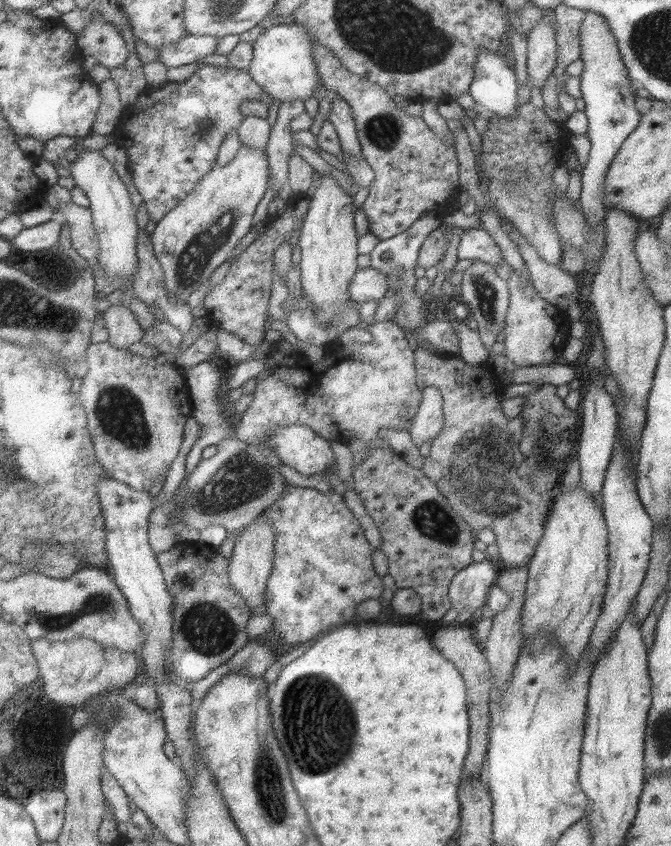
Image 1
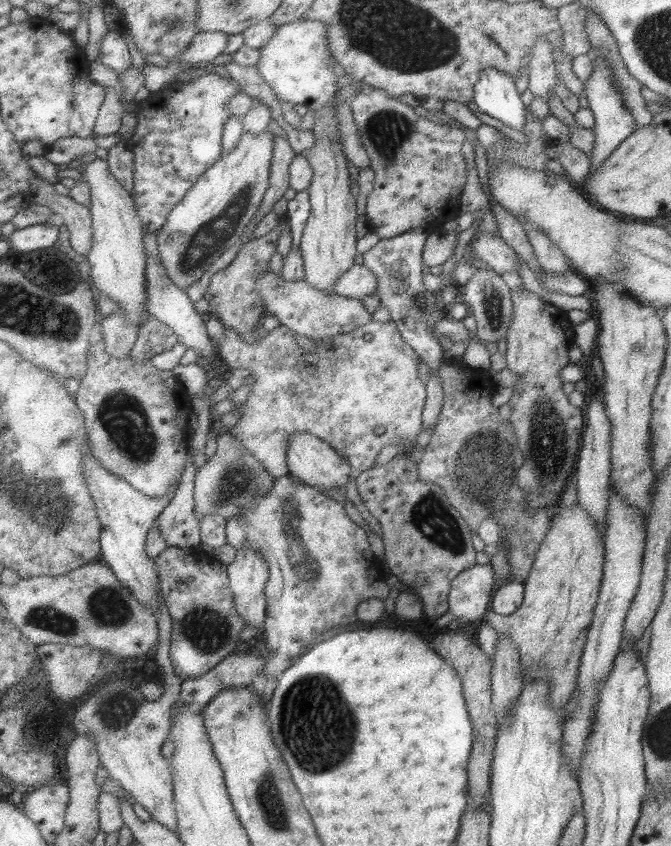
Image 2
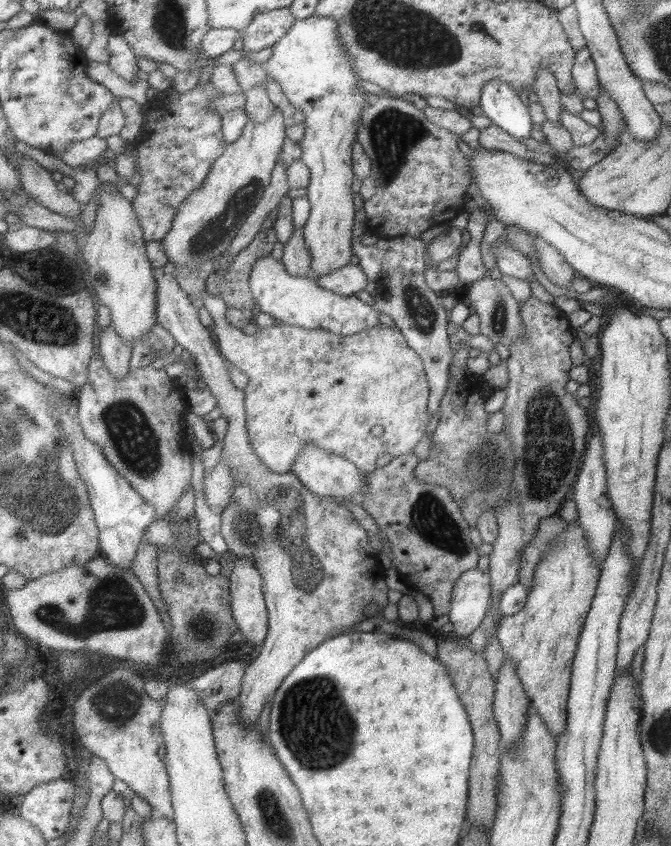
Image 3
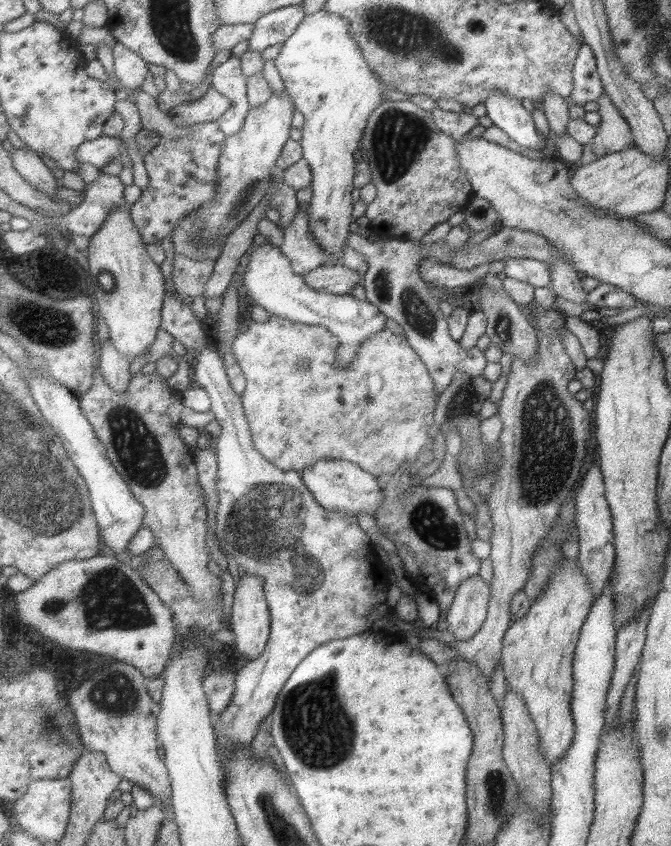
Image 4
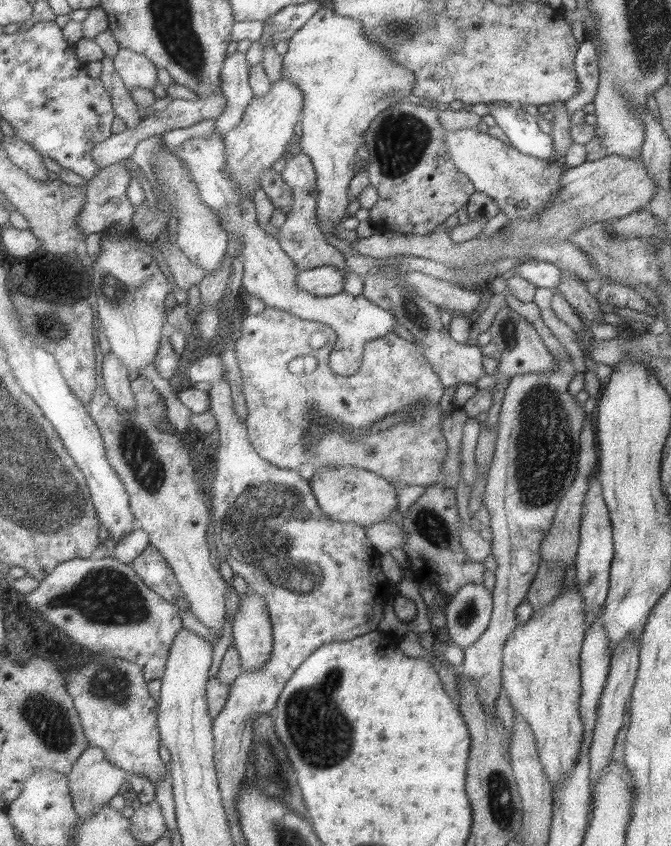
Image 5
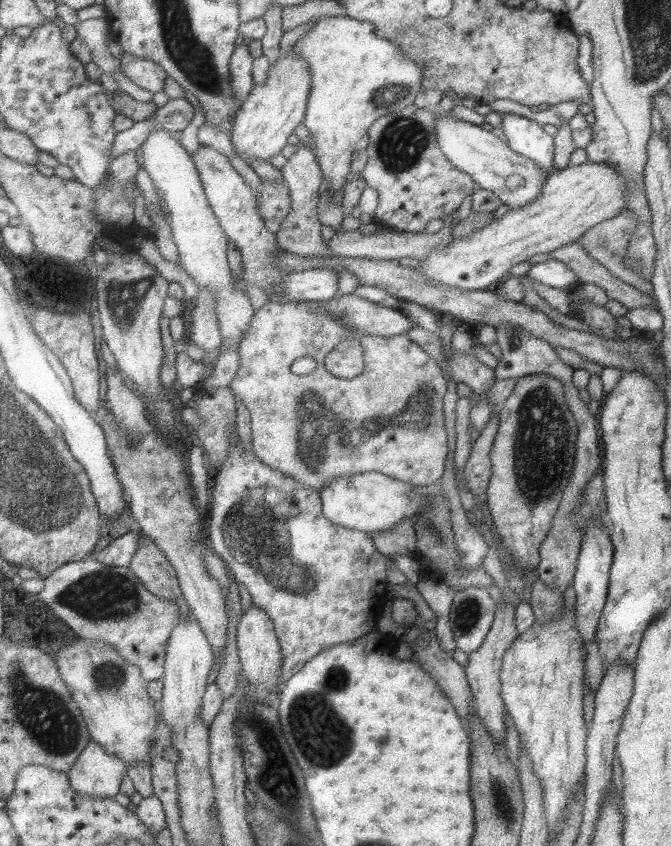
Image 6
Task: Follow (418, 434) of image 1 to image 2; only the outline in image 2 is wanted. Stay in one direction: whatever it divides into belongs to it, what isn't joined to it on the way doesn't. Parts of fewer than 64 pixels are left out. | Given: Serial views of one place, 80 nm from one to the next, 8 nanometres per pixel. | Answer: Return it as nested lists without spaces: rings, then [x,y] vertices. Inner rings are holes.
[[[431,225],[415,227],[397,236],[379,239],[369,250],[361,253],[362,265],[372,272],[376,278],[377,289],[375,296],[379,298],[379,306],[387,308],[390,321],[396,325],[399,335],[409,348],[415,352],[418,359],[430,370],[430,376],[425,384],[426,397],[421,411],[421,430],[434,427],[437,424],[440,408],[444,402],[442,386],[438,374],[439,366],[444,363],[441,357],[441,347],[433,335],[435,324],[446,316],[446,312],[437,308],[438,297],[436,293],[425,290],[422,282],[422,248],[430,230]]]

